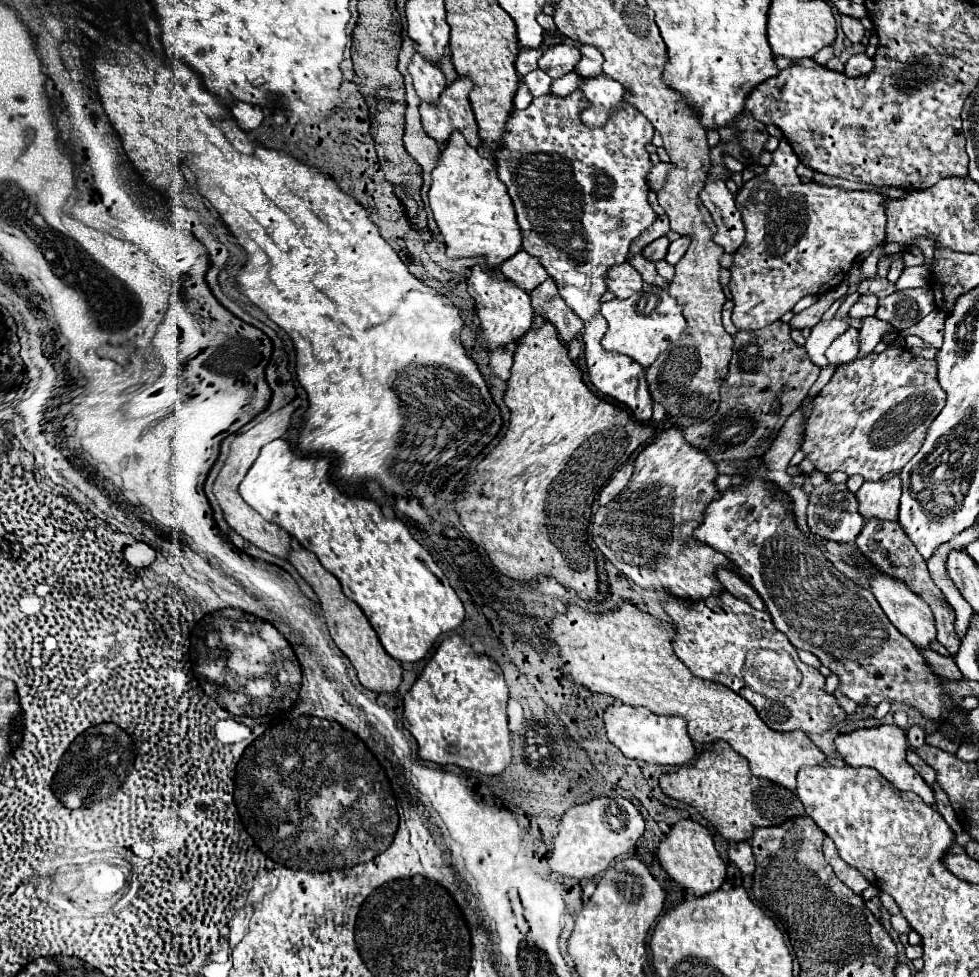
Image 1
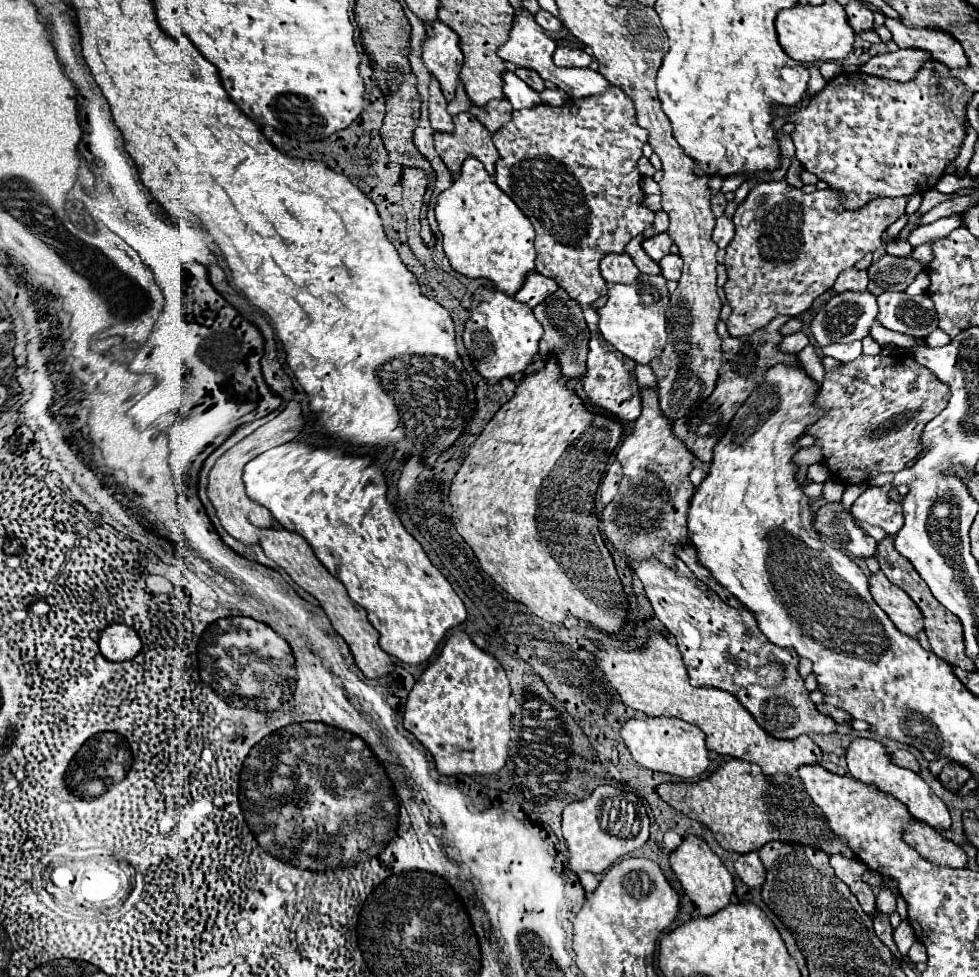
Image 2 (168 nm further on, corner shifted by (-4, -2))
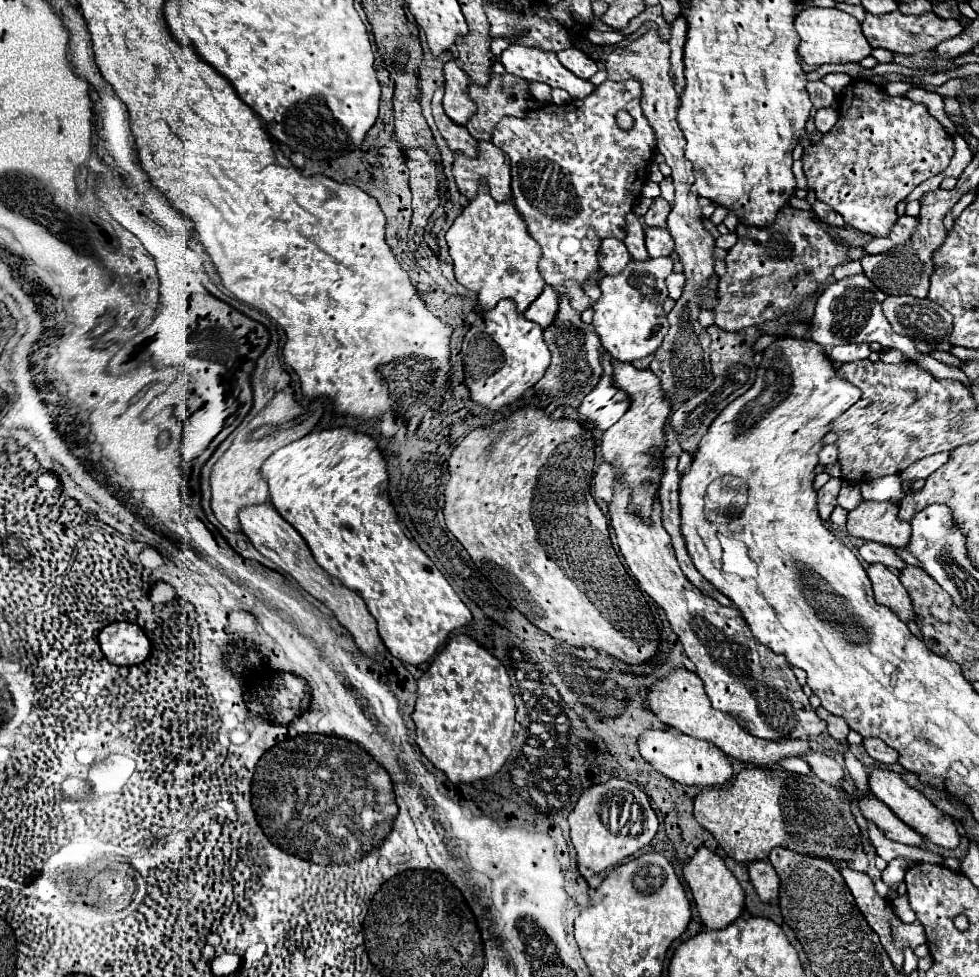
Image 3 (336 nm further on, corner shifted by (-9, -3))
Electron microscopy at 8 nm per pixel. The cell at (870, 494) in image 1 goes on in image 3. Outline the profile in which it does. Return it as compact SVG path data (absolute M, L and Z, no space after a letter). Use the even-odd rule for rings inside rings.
M864 501L848 513L846 529L856 539L876 541L896 549L906 549L912 535L910 523L898 521L896 505L890 501Z

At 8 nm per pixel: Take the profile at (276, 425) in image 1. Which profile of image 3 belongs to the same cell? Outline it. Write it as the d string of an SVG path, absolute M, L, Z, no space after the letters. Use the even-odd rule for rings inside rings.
M240 435L236 439L236 443L216 461L216 465L212 467L212 477L210 477L212 511L214 511L216 519L228 531L240 531L240 523L238 523L236 515L242 507L258 505L268 499L268 483L260 475L260 467L268 459L268 455L272 455L272 451L262 451L262 443L246 443L246 441L248 439L244 439L244 435ZM240 441L242 441L242 445L240 445Z

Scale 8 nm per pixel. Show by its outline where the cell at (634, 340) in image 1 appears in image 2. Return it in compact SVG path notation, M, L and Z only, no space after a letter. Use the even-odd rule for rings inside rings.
M641 274L635 286L611 286L607 296L607 304L599 308L599 330L603 338L637 364L649 364L653 358L661 356L667 344L665 310L669 308L669 290L665 286L665 278Z

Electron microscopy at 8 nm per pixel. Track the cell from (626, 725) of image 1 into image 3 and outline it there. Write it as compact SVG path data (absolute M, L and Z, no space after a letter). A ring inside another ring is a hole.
M650 729L638 739L640 755L662 775L682 785L698 785L698 787L722 787L734 775L734 769L728 757L712 743L694 739L690 735L678 733L676 729Z

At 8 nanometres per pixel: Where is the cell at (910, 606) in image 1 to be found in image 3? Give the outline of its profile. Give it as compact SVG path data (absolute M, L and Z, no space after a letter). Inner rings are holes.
M876 563L870 565L866 569L872 587L874 587L874 597L878 601L878 605L888 607L890 611L894 611L904 623L914 619L914 611L912 611L912 603L910 597L906 593L906 589L902 587L898 575L894 575L888 567Z

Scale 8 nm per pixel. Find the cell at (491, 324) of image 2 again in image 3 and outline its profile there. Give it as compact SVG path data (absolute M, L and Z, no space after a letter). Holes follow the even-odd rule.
M502 299L492 311L476 311L476 321L464 335L462 363L470 401L488 411L500 411L542 379L550 365L550 351L542 339L542 327L524 319L512 299Z

